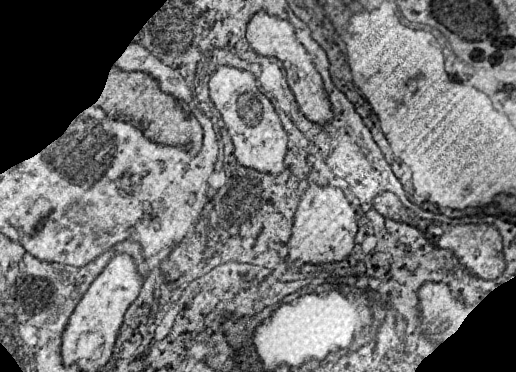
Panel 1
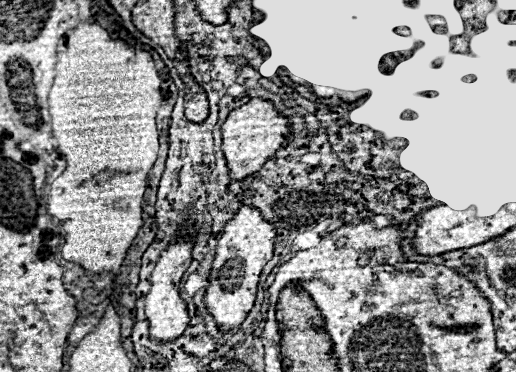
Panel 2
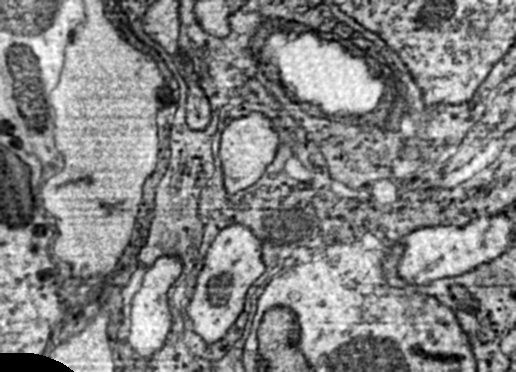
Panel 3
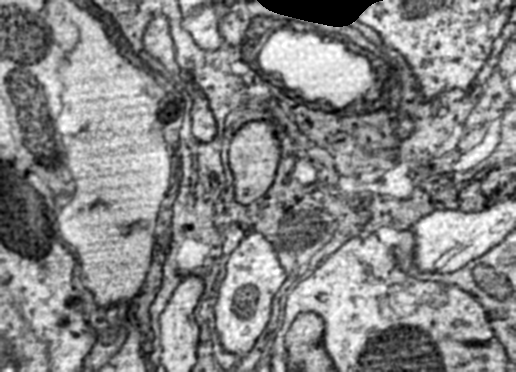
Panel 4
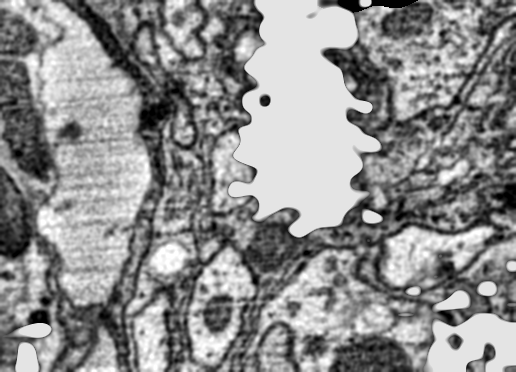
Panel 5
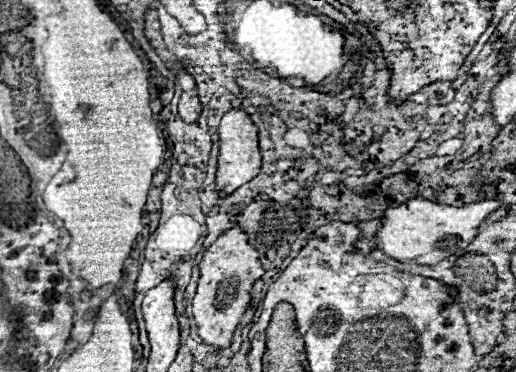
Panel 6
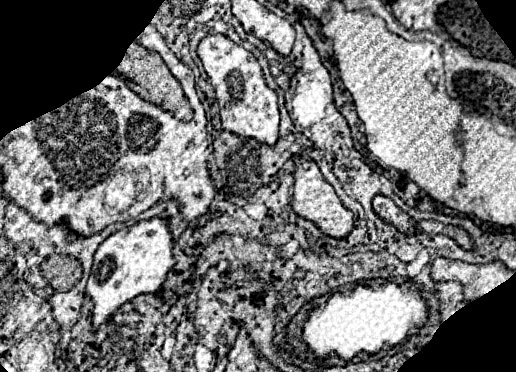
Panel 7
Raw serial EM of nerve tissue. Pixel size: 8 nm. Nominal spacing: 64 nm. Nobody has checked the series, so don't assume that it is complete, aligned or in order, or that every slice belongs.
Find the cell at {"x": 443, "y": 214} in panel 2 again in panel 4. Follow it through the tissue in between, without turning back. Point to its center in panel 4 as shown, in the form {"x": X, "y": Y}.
{"x": 477, "y": 232}

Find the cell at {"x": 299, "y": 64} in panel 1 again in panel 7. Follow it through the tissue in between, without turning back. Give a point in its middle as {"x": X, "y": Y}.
{"x": 278, "y": 34}

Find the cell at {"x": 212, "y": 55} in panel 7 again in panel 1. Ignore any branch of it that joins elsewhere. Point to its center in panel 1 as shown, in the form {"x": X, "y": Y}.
{"x": 259, "y": 141}

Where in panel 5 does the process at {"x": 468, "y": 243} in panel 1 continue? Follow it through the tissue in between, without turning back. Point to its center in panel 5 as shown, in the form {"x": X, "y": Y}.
{"x": 144, "y": 47}

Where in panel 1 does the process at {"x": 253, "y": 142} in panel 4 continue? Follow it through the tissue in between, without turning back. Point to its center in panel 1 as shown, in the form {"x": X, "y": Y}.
{"x": 324, "y": 224}

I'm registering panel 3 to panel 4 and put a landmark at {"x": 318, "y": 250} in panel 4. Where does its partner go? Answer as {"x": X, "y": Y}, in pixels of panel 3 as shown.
{"x": 296, "y": 250}

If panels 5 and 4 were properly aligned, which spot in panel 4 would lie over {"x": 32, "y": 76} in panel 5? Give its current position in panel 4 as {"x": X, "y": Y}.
{"x": 46, "y": 78}

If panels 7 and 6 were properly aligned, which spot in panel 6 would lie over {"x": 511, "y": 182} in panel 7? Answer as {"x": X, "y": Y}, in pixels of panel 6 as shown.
{"x": 79, "y": 43}

